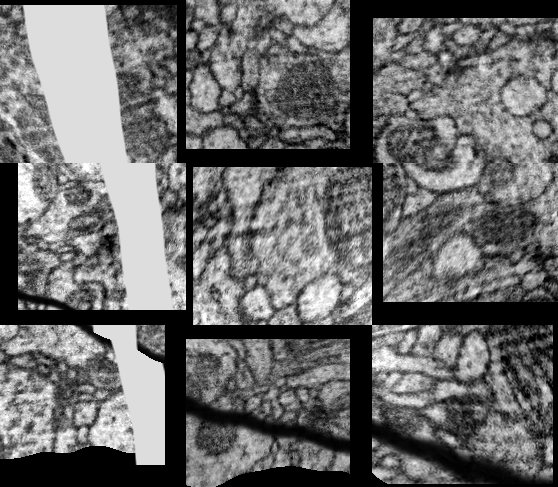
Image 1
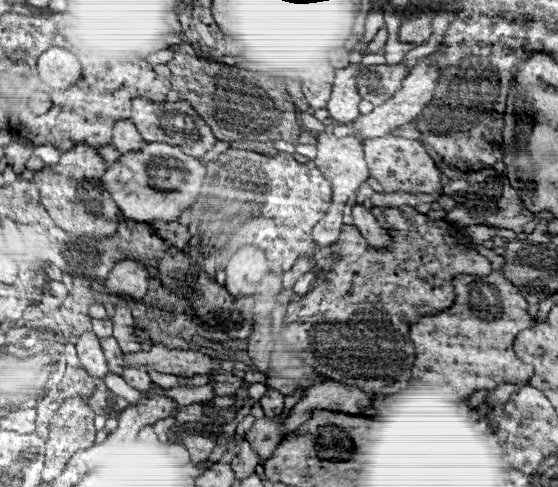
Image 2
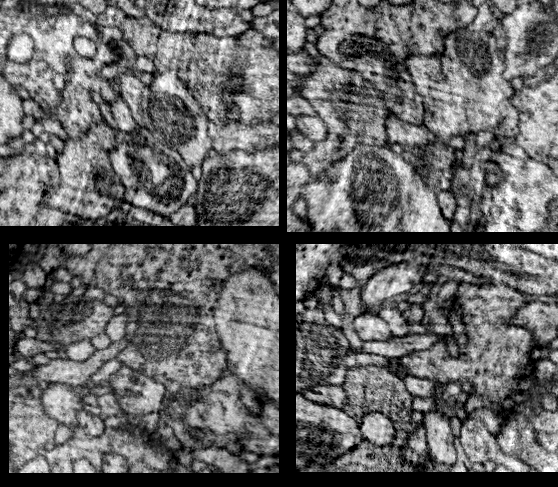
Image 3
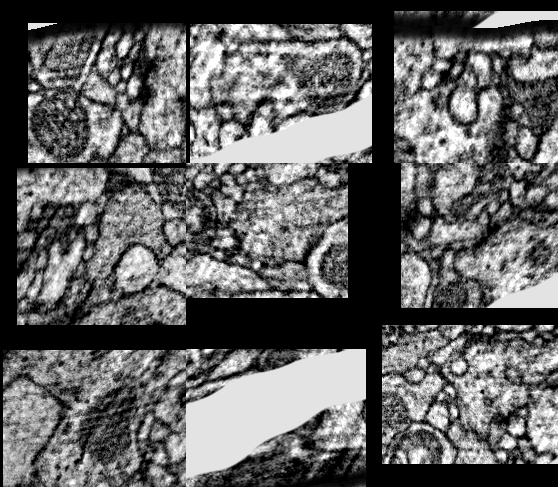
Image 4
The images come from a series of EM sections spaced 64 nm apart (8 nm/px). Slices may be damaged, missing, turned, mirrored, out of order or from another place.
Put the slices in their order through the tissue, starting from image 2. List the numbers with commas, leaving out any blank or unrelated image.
2, 1, 3, 4

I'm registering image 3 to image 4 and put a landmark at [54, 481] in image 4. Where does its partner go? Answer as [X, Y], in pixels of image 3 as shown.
[212, 368]

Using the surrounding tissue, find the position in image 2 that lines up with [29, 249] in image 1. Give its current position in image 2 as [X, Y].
[543, 239]

